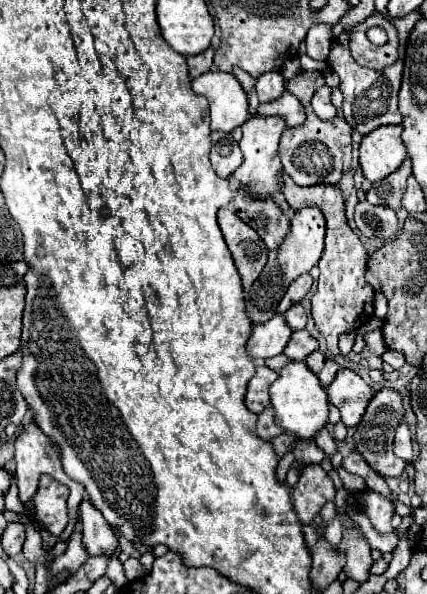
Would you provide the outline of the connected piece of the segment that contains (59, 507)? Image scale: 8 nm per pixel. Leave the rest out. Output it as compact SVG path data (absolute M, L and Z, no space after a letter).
M42 476L40 488L34 498L34 512L30 514L32 520L38 520L46 526L54 536L60 536L68 524L68 510L66 510L68 488L50 476Z

